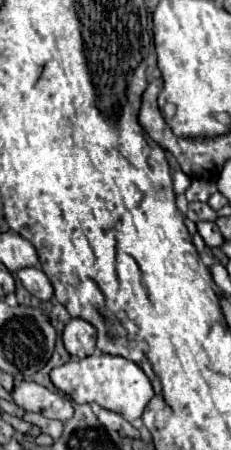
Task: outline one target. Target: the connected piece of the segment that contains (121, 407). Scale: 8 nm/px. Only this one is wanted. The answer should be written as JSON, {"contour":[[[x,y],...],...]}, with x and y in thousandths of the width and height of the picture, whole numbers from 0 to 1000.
{"contour":[[[390,789],[346,802],[294,802],[268,816],[225,820],[216,829],[225,851],[268,873],[303,878],[320,896],[424,896],[433,904],[519,918],[545,936],[580,936],[615,927],[641,891],[658,887],[667,869],[623,833],[623,824],[580,807],[511,789]]]}

